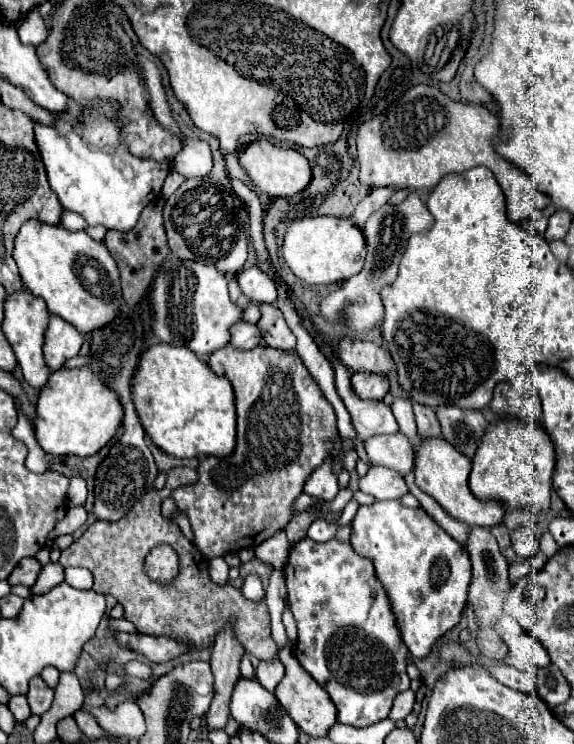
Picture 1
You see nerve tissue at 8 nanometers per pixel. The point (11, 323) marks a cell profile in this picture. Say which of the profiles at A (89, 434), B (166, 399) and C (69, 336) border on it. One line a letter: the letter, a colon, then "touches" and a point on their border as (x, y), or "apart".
A: touches (46, 384)
B: apart
C: touches (43, 346)

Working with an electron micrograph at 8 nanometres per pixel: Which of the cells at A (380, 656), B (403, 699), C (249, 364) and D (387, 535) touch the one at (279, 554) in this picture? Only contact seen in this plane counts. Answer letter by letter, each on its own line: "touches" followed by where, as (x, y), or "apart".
A: touches (288, 556)
B: apart
C: touches (269, 537)
D: apart

